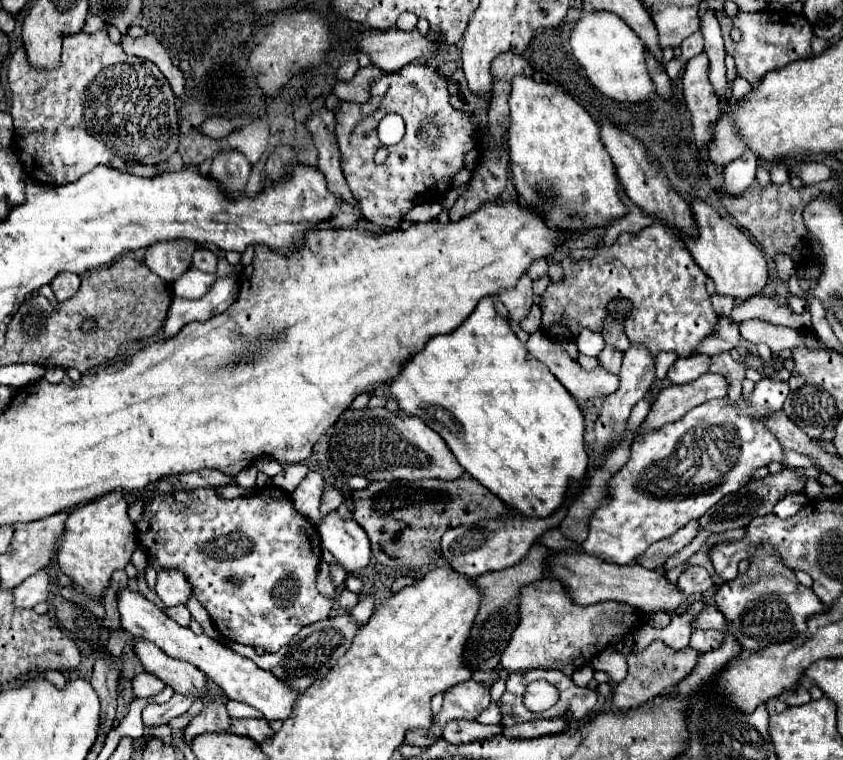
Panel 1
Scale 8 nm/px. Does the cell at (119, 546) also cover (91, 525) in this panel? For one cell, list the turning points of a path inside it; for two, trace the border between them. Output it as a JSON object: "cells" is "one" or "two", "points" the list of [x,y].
{"cells":"one","points":[[109,534]]}

